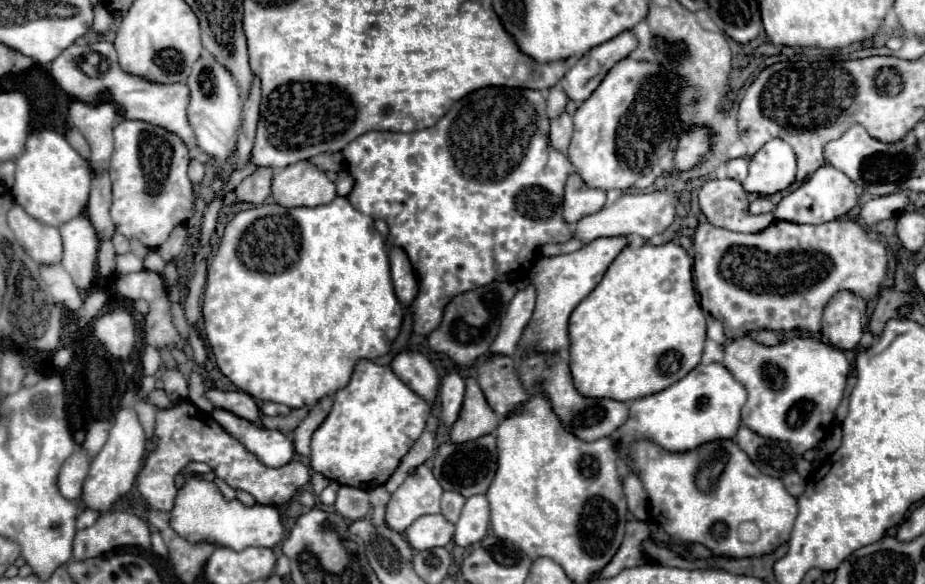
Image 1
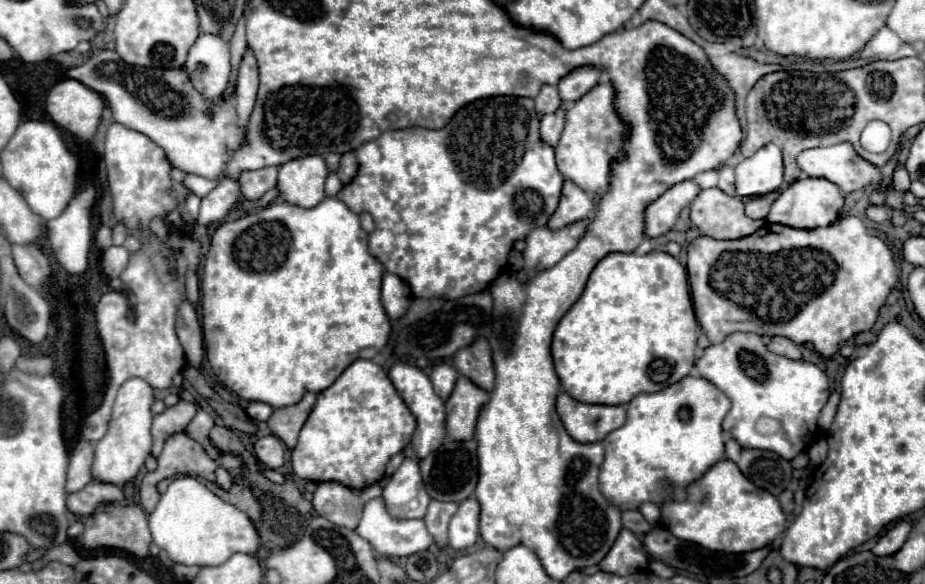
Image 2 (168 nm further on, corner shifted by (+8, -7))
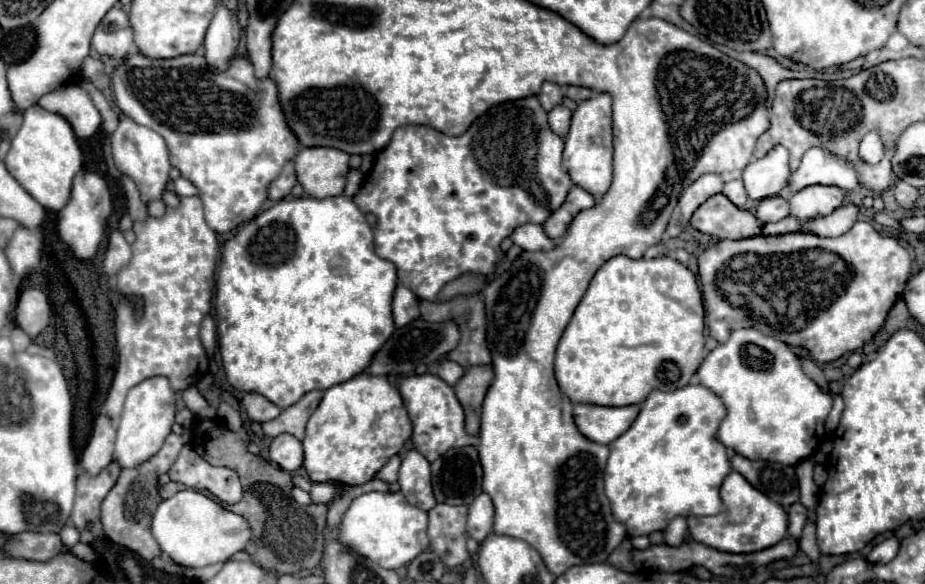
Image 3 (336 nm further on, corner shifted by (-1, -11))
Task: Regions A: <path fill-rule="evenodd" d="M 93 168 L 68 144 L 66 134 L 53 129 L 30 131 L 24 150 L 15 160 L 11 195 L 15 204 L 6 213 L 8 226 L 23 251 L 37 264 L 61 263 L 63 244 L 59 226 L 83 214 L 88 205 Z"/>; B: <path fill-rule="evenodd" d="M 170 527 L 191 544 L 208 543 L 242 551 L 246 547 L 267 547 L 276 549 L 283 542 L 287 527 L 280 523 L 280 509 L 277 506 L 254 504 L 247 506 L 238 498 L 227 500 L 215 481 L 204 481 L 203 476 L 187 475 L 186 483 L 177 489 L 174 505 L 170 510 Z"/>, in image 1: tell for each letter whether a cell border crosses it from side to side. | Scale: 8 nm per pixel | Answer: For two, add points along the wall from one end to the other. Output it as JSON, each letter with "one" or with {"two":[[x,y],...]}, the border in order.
{"A":{"two":[[15,204],[19,204],[30,215],[41,222],[58,228]]},"B":"one"}

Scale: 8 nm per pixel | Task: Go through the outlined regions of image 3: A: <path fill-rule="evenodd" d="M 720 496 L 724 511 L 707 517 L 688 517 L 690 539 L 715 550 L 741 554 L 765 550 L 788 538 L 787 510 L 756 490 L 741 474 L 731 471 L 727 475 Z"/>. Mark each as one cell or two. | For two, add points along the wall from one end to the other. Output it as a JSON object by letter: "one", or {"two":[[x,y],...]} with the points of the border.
{"A":"one"}

